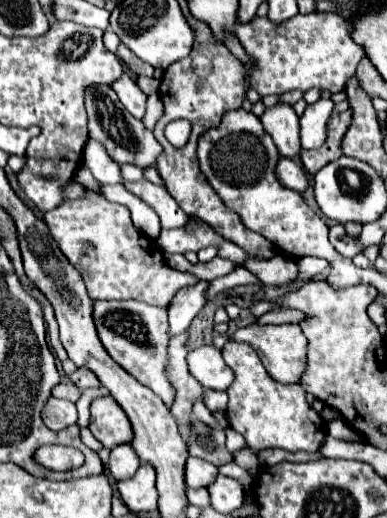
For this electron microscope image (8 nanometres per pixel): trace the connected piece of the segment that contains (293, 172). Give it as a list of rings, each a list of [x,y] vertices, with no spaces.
[[[280,158],[278,160],[276,176],[278,176],[280,184],[284,184],[286,188],[292,188],[296,192],[304,192],[306,186],[308,186],[308,180],[304,176],[304,168],[290,158]]]

